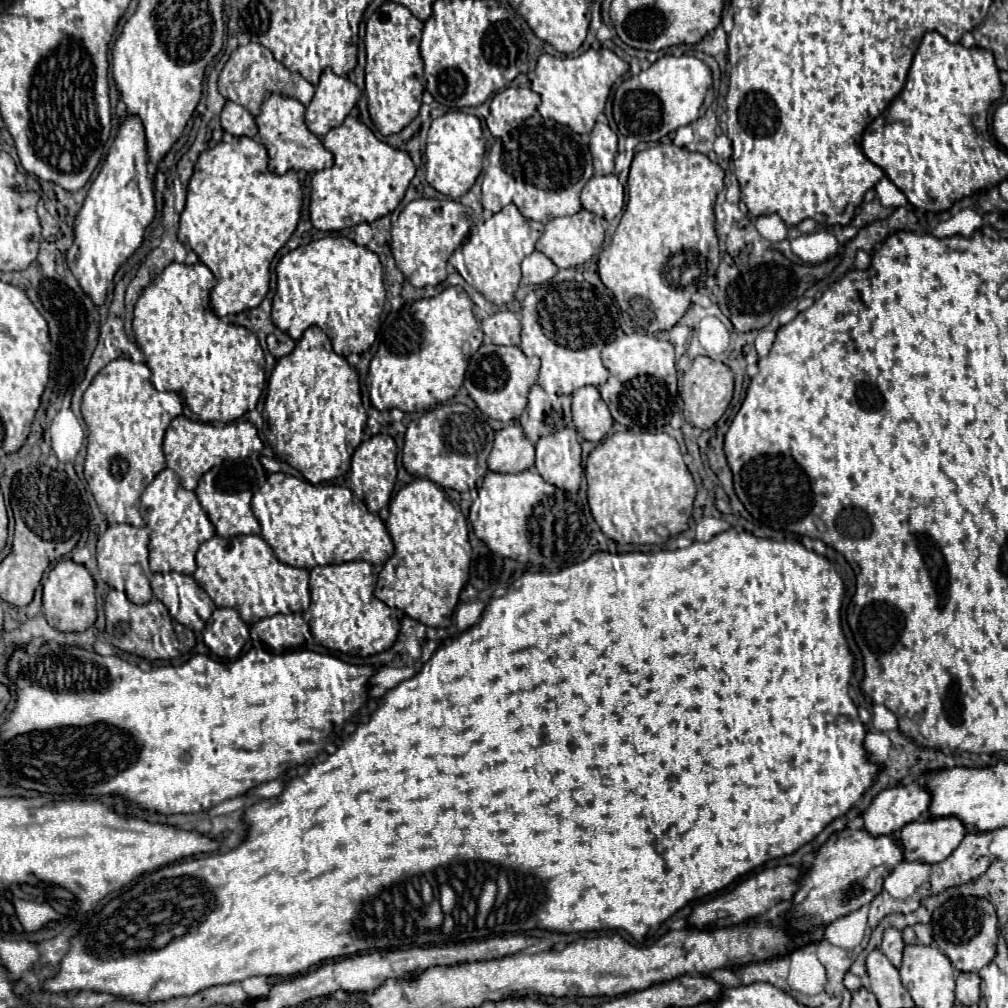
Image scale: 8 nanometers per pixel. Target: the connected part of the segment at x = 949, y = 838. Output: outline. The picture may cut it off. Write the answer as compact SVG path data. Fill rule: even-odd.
M955 817L945 819L925 819L921 823L909 823L899 831L899 841L903 849L903 861L919 863L941 863L965 837L965 827Z

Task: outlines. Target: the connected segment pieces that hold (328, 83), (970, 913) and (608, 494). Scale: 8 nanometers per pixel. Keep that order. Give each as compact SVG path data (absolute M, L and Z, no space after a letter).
M325 69L321 73L315 97L305 111L305 123L309 131L317 137L323 137L329 129L339 127L359 101L359 95L361 91L351 79Z
M957 895L939 905L931 917L933 941L949 957L955 969L979 971L993 961L997 945L997 915L987 899Z
M615 433L603 439L591 451L584 467L587 480L587 499L591 513L601 531L618 544L663 544L667 537L679 535L689 529L689 517L695 499L695 481L683 461L677 441L667 433Z

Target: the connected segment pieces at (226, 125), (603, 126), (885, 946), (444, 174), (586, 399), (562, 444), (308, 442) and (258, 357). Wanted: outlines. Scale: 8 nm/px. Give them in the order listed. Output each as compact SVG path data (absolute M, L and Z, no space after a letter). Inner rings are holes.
M227 101L221 111L221 127L235 137L257 137L255 117L243 105L237 105L233 101Z
M595 123L591 131L589 151L593 155L593 165L597 175L613 173L613 159L617 153L617 135L611 131L607 123Z
M895 927L885 929L885 933L883 933L883 943L881 943L881 951L885 953L885 957L887 957L895 967L901 965L903 947L905 947L905 943L903 943L903 939L901 939L901 931L895 929Z
M451 111L431 123L425 143L425 177L427 183L439 193L453 199L465 195L473 187L477 175L483 169L483 157L485 137L481 131L481 123L475 115Z
M581 387L573 393L573 423L585 441L599 443L613 425L609 407L597 387Z
M565 427L549 437L541 437L535 445L537 473L551 485L567 493L577 494L583 479L581 467L581 445L577 431Z
M309 327L297 341L293 353L277 361L267 385L263 419L269 427L269 441L273 443L277 455L295 467L309 483L331 481L349 471L351 455L363 439L363 427L367 421L361 405L359 377L343 355L333 353L329 337L319 327Z
M169 263L139 295L133 313L133 333L145 355L145 363L153 373L151 383L157 391L175 391L193 411L185 413L193 421L231 423L255 409L265 387L265 355L257 337L249 329L223 323L211 311L209 293L215 283L213 273L203 263Z

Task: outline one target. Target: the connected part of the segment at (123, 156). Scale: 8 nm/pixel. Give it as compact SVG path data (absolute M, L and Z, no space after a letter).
M127 115L117 129L115 141L103 161L103 167L87 197L81 211L75 217L75 241L67 251L67 265L73 269L79 285L93 297L95 305L105 303L105 295L117 269L135 253L143 243L145 229L155 217L153 181L147 173L147 143L143 123L135 115Z

